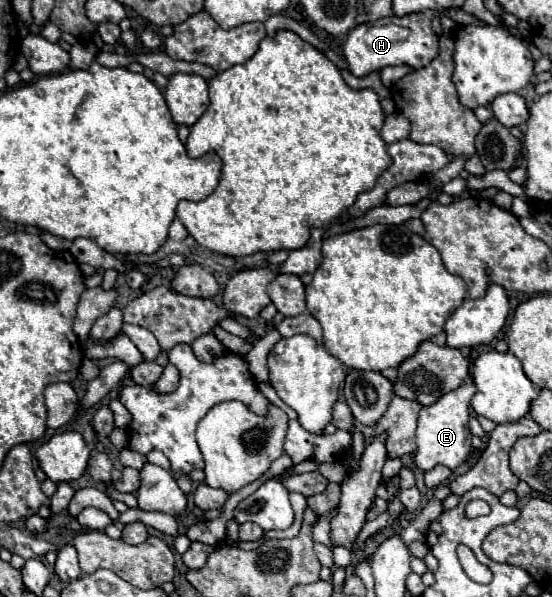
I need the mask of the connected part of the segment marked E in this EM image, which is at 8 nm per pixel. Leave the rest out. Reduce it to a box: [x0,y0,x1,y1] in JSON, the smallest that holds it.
[414,380,476,472]

